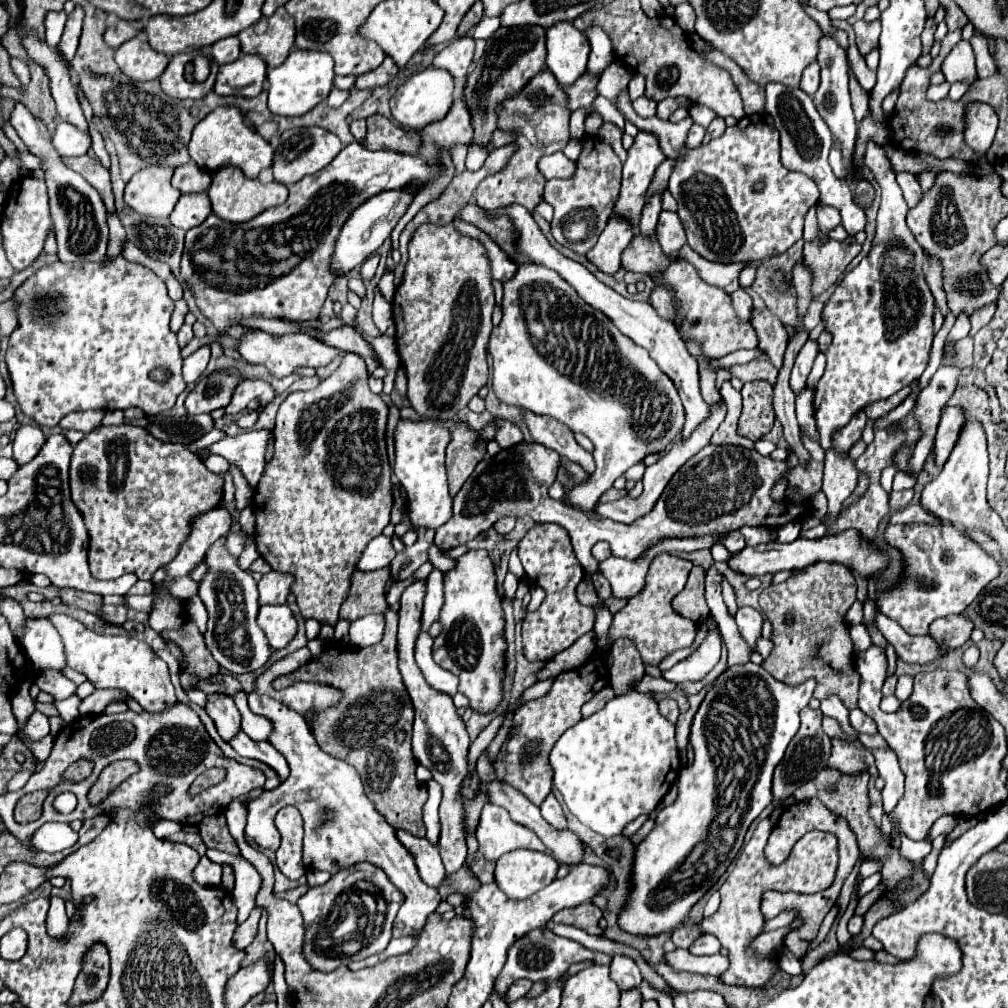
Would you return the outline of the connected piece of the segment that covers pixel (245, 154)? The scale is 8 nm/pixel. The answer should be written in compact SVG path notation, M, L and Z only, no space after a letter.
M218 106L204 120L200 120L192 132L190 140L190 156L192 160L210 172L222 166L238 166L248 178L258 178L260 170L272 166L274 148L266 142L254 128L244 122L244 114L236 106Z

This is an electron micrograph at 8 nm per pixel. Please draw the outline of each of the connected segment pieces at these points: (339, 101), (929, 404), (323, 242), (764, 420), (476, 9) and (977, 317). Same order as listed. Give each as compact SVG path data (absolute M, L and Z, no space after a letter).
M334 88L334 90L330 92L330 96L326 98L326 102L328 102L328 106L338 108L338 106L344 104L344 100L346 100L348 96L350 96L350 90L338 90L338 88Z
M940 366L931 378L930 384L920 392L920 396L916 400L916 406L912 410L912 414L918 416L920 428L922 428L922 434L916 442L912 462L910 462L912 468L914 468L914 476L922 470L922 466L926 464L926 458L928 458L932 446L934 446L936 426L938 426L940 414L942 414L948 398L956 390L956 378L968 374L970 370L953 366Z
M462 82L456 88L456 100L450 108L448 116L428 124L424 130L420 130L422 136L422 148L418 156L402 156L398 152L372 152L366 150L362 144L352 142L342 148L342 152L322 170L314 176L302 178L298 184L290 186L290 196L284 204L268 208L266 212L258 214L256 218L234 224L226 222L214 214L210 214L200 226L186 232L186 246L182 254L182 276L190 284L196 304L202 310L206 318L212 320L216 330L226 330L236 324L242 316L266 316L266 318L284 318L284 320L316 320L320 314L320 308L328 296L328 288L336 280L336 276L328 270L334 242L340 234L342 224L346 222L348 214L358 208L358 204L364 204L368 198L372 198L378 192L384 190L400 190L410 180L422 180L428 182L430 178L436 178L444 172L444 166L438 158L438 146L450 148L452 144L468 144L472 140L472 124L468 108L462 100Z
M764 380L748 382L742 388L742 398L746 400L746 404L738 422L738 434L756 442L764 434L768 434L774 424L772 386Z
M476 2L470 10L468 10L468 14L464 16L464 20L460 22L460 26L458 26L458 36L468 36L468 32L482 20L482 2Z
M988 304L984 306L984 308L981 308L980 310L976 310L974 314L971 316L970 322L971 322L971 330L969 333L970 337L974 337L976 332L980 330L983 326L988 324L990 320L992 319L994 313L996 310L995 304Z

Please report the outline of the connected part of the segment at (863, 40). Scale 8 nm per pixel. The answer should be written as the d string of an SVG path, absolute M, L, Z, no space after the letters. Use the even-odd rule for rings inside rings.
M880 20L876 22L856 22L854 24L854 32L856 32L856 44L860 54L868 54L876 44L878 44L878 36L880 36Z

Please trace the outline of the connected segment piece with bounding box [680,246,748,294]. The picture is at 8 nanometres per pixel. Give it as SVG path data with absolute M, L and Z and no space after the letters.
M684 246L680 250L680 256L686 258L686 260L690 260L704 280L708 280L714 286L724 288L730 294L740 288L738 276L740 276L742 268L748 266L748 264L718 264L718 262L708 262L702 256L698 256L694 250L690 250L688 246Z

